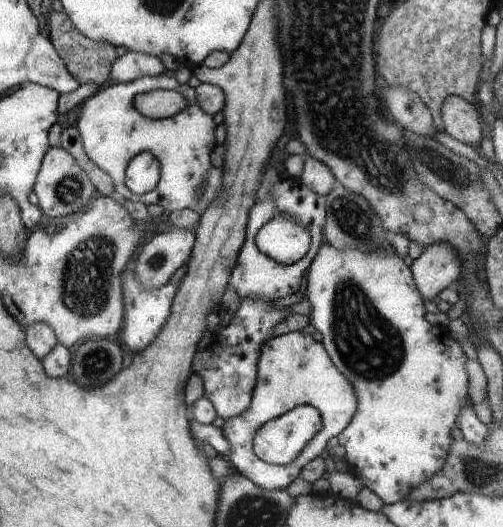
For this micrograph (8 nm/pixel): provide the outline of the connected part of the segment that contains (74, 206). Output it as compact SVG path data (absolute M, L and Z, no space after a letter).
M50 147L46 151L33 190L38 196L39 208L48 218L61 218L84 211L89 202L98 195L88 174L62 147Z

